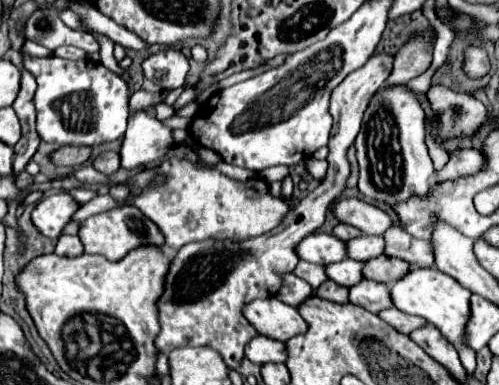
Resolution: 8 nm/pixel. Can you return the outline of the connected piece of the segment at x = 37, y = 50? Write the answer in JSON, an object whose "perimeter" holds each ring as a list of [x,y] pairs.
{"perimeter":[[[26,40],[19,50],[20,53],[27,53],[34,57],[47,57],[53,54],[52,51],[34,41]]]}

